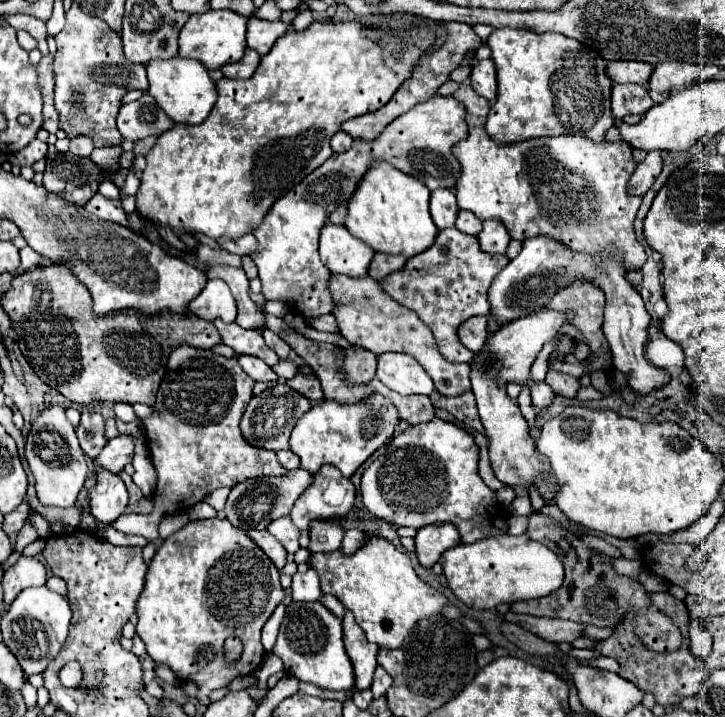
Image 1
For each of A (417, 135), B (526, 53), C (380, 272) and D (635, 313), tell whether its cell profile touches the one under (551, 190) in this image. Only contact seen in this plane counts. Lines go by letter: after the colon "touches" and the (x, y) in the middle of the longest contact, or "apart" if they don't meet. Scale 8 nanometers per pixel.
A: touches (456, 157)
B: touches (541, 136)
C: apart
D: touches (582, 251)

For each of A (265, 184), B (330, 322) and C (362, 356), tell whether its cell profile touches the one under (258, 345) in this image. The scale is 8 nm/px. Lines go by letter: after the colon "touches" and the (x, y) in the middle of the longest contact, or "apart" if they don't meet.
A: apart
B: apart
C: apart

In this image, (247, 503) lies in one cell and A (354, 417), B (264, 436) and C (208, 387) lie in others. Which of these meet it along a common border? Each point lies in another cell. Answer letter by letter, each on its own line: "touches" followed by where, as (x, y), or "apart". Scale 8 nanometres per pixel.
A: touches (307, 471)
B: apart
C: touches (259, 476)

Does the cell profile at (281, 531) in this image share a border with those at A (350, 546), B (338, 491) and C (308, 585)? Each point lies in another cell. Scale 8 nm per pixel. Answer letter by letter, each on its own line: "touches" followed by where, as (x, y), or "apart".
A: apart
B: touches (294, 524)
C: apart

